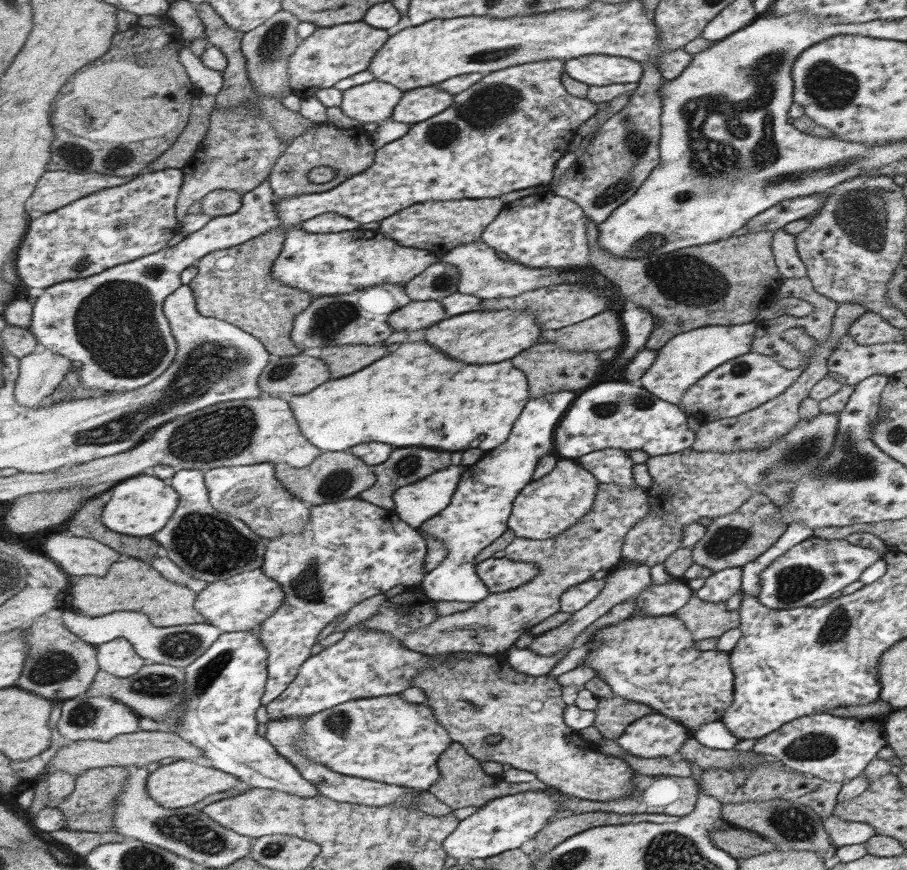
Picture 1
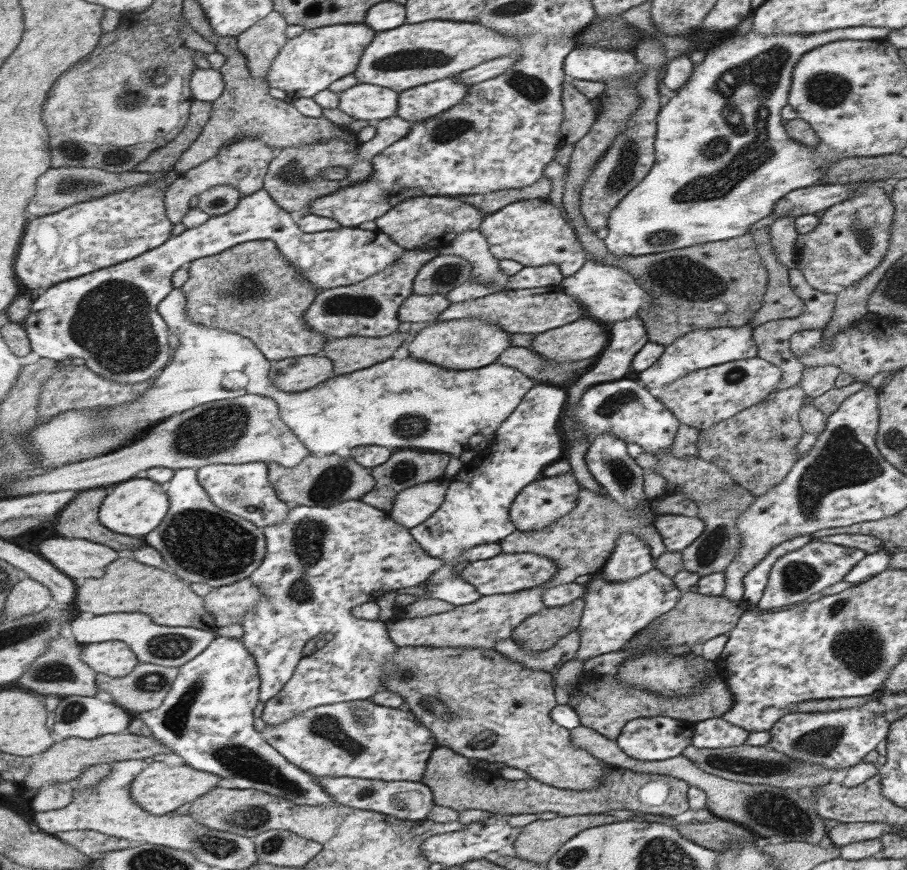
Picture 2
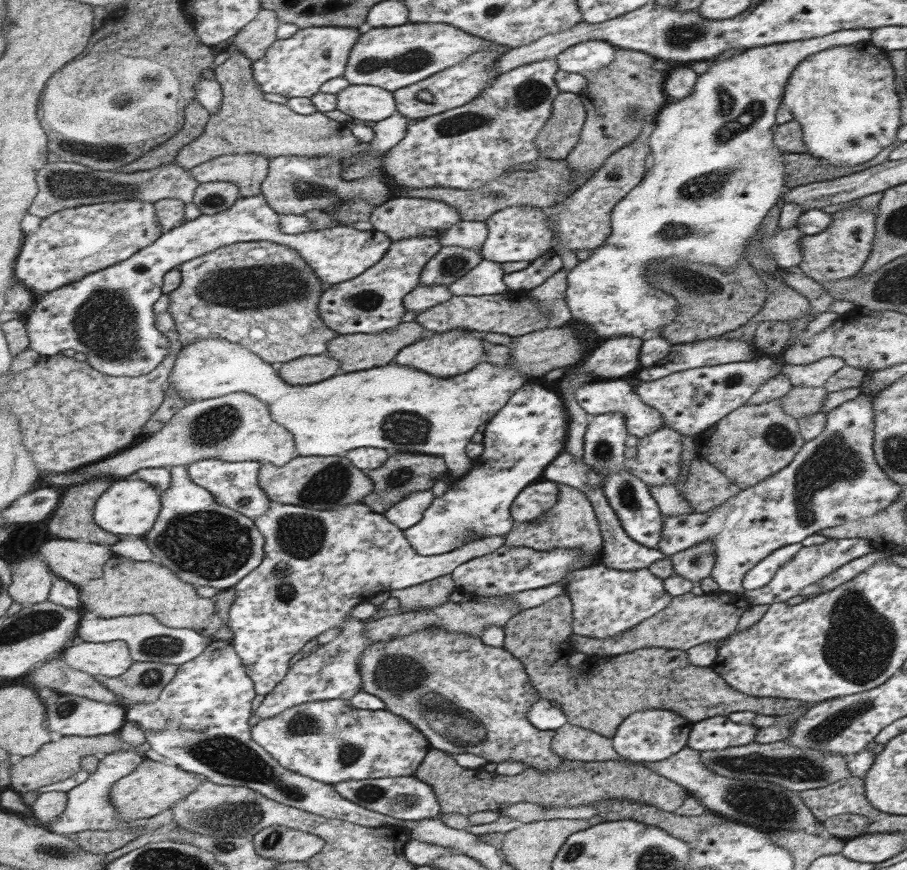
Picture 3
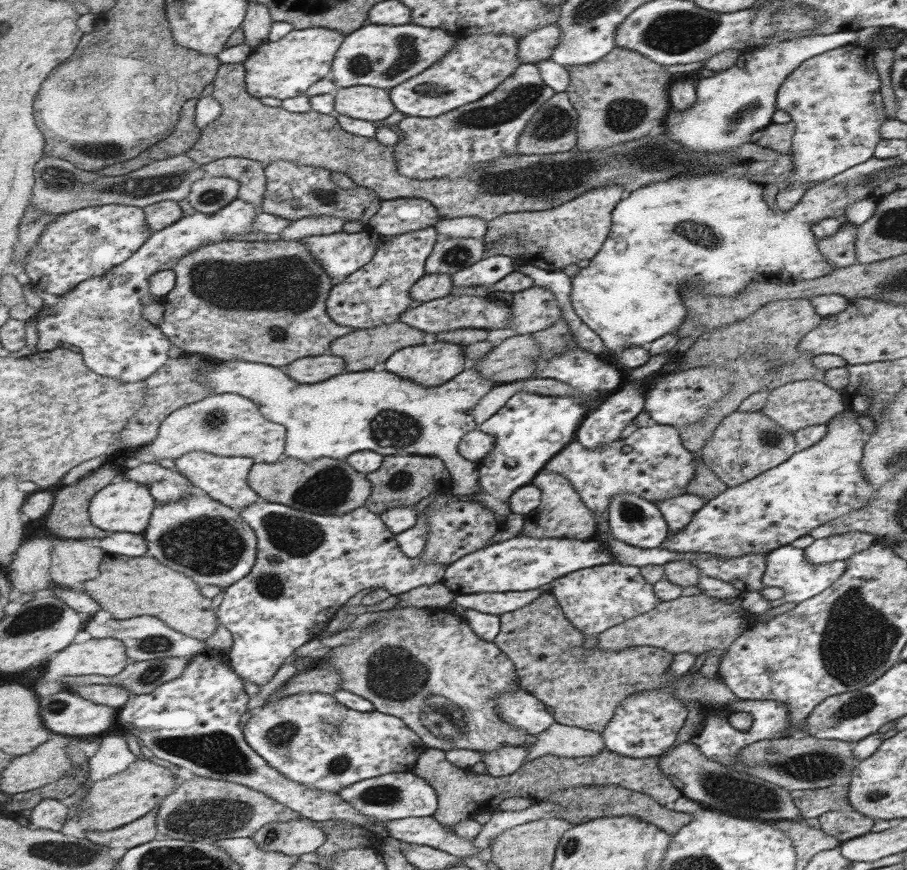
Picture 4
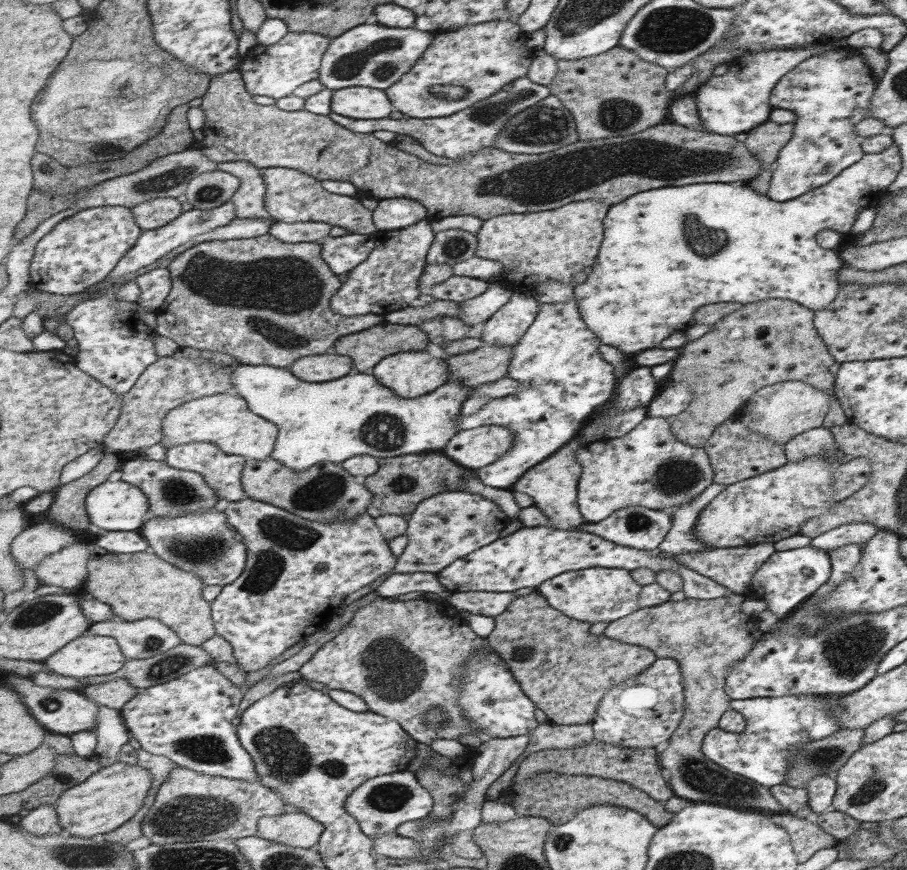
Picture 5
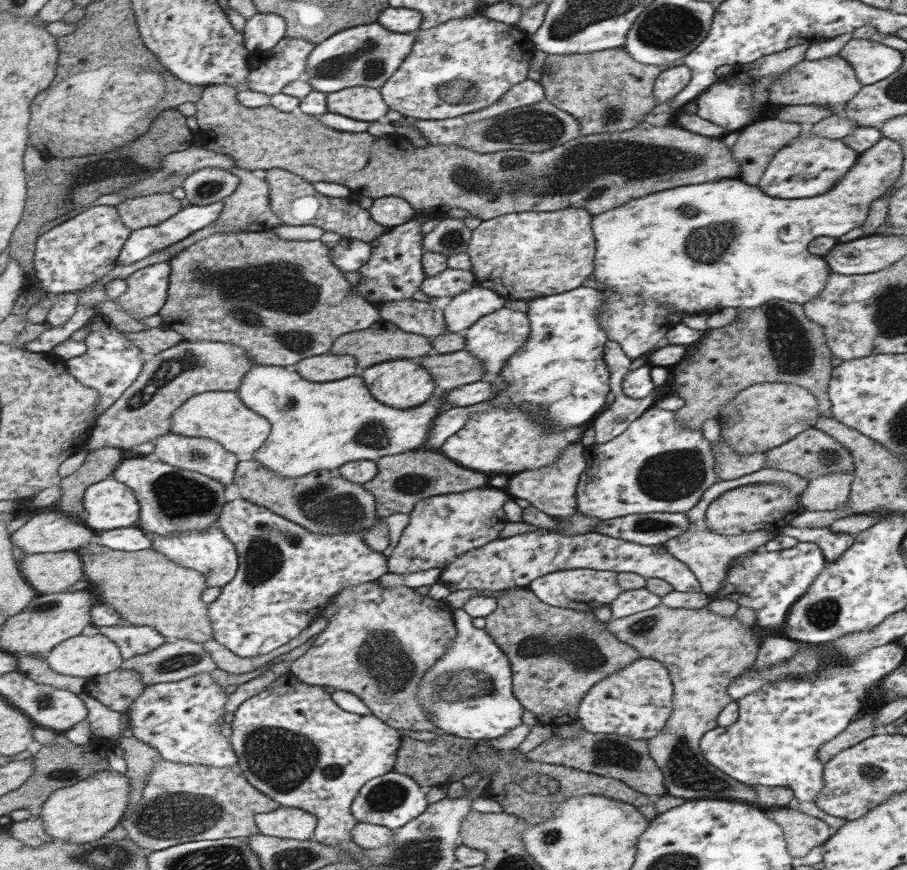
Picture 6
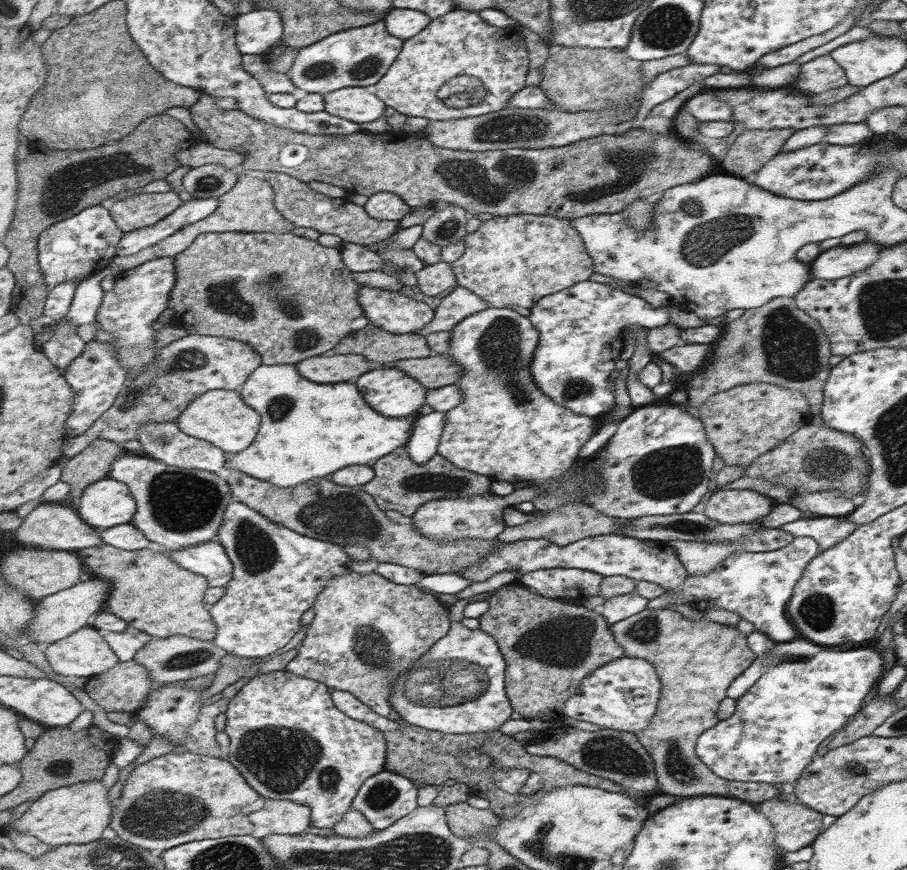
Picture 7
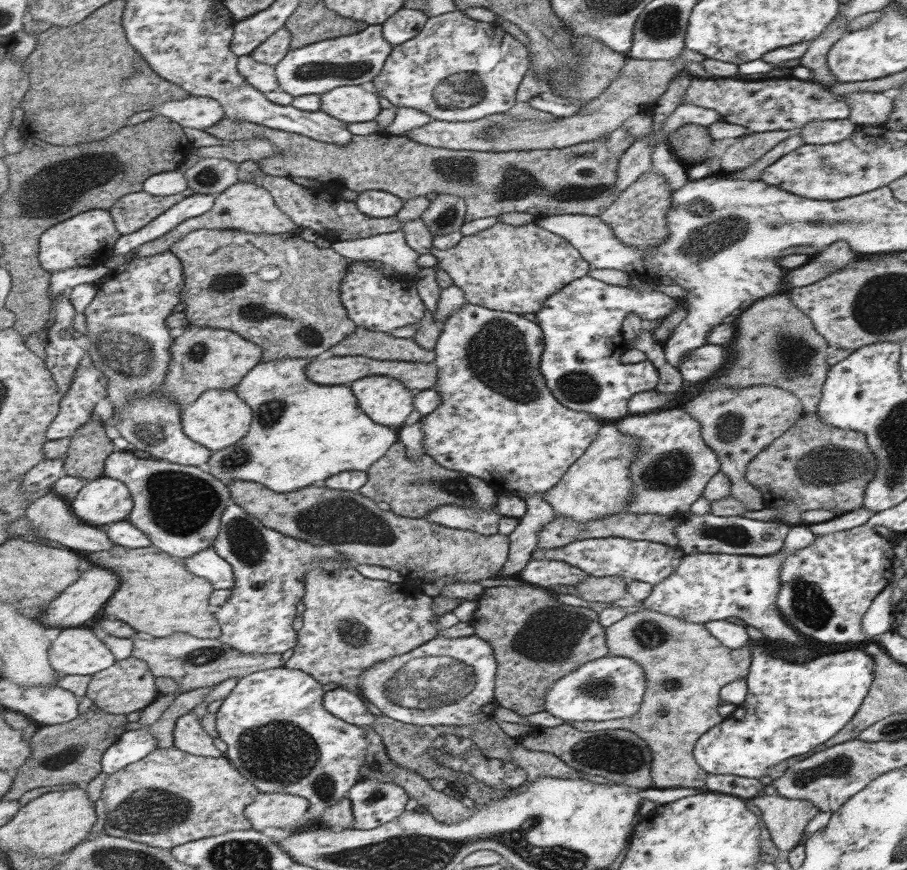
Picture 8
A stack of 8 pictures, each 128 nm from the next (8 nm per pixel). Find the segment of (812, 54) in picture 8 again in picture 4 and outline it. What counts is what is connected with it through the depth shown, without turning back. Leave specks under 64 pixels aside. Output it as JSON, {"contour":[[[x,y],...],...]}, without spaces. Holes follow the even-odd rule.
{"contour":[[[849,43],[821,53],[817,57],[803,61],[778,90],[778,110],[785,112],[795,124],[789,151],[793,169],[791,175],[787,177],[787,182],[776,187],[775,191],[776,208],[782,212],[793,209],[807,188],[833,178],[873,157],[874,147],[881,140],[881,134],[877,129],[887,120],[887,112],[881,105],[882,97],[879,93],[879,79],[874,66],[873,52],[874,49]]]}

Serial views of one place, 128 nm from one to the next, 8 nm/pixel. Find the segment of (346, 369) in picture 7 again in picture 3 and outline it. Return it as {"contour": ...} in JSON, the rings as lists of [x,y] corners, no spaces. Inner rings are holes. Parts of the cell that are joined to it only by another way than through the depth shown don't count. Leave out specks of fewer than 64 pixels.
{"contour":[[[329,356],[301,357],[278,365],[279,374],[287,383],[311,384],[311,382],[323,382],[327,378],[341,374],[341,362]]]}

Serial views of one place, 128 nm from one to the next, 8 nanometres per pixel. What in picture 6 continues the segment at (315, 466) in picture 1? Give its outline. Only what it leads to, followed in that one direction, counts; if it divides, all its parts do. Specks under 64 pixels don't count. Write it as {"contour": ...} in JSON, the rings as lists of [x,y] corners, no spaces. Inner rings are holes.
{"contour":[[[252,458],[239,463],[234,483],[238,486],[241,498],[267,506],[271,512],[297,522],[315,534],[366,532],[379,520],[375,516],[375,504],[369,491],[333,470],[321,470],[319,474],[309,474],[307,478],[289,478],[267,470],[261,462]]]}

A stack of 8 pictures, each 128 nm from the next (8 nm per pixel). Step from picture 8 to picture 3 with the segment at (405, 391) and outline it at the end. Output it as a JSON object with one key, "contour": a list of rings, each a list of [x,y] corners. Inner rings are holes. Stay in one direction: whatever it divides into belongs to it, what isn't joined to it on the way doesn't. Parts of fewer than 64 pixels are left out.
{"contour":[[[455,328],[455,330],[445,332],[433,332],[429,338],[420,339],[399,350],[395,364],[421,370],[421,372],[431,374],[435,378],[457,377],[473,369],[483,360],[483,350],[486,344],[488,343],[485,340],[479,340],[479,336],[475,336],[473,330]]]}

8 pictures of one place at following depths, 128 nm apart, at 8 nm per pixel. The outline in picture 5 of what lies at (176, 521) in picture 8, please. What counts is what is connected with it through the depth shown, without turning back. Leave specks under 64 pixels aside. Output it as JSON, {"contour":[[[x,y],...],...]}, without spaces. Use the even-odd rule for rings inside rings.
{"contour":[[[138,457],[129,459],[120,470],[121,480],[139,486],[150,502],[150,517],[157,518],[179,518],[185,514],[195,514],[195,512],[209,512],[220,496],[217,491],[207,483],[207,479],[195,471],[176,469],[169,466],[166,460],[149,459]]]}

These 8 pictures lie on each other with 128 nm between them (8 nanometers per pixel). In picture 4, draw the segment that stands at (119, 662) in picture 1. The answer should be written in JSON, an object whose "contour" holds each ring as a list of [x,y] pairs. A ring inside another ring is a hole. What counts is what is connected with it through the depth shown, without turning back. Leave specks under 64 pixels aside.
{"contour":[[[91,638],[68,646],[53,656],[47,664],[45,678],[59,681],[61,676],[115,676],[132,661],[122,640]]]}

